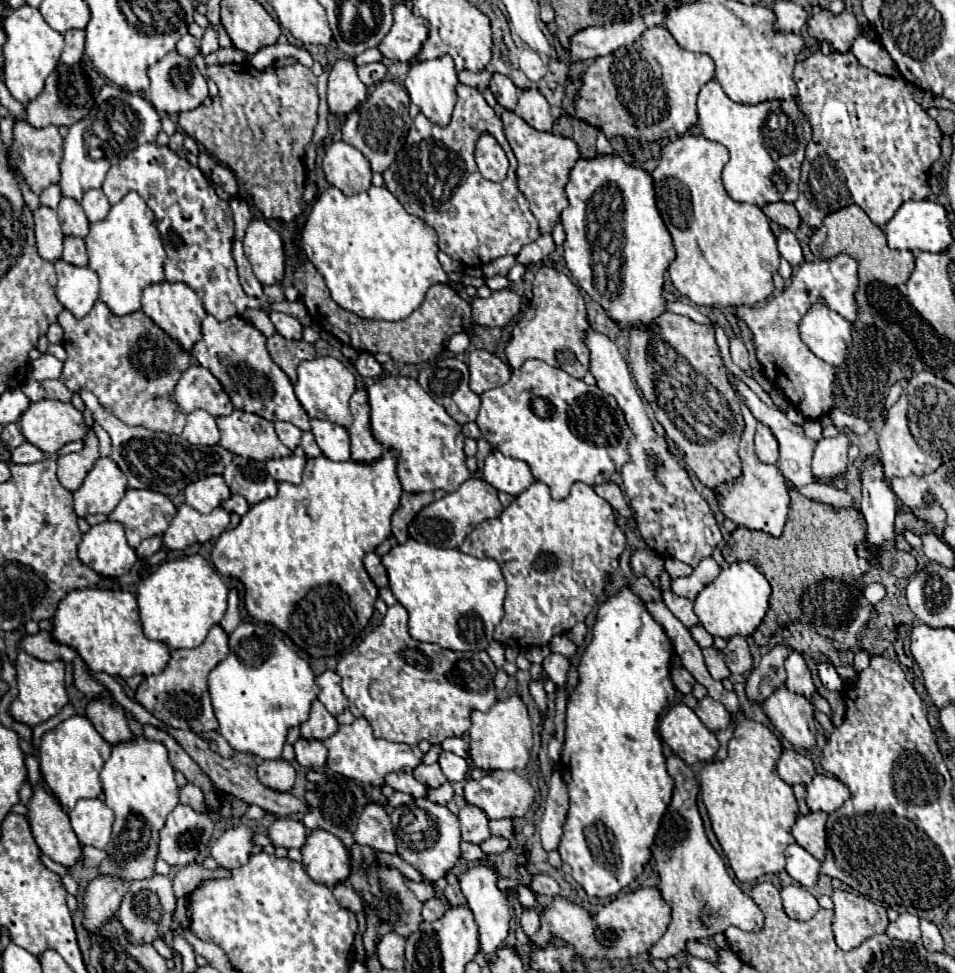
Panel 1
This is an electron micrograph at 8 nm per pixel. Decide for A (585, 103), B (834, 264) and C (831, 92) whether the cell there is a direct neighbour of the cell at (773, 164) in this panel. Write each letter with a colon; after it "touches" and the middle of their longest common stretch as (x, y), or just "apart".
A: touches (697, 98)
B: apart
C: touches (799, 173)

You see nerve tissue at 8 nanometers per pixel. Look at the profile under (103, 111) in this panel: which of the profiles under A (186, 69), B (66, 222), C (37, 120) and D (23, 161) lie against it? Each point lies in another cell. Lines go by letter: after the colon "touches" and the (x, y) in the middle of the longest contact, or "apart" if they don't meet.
A: touches (147, 99)
B: touches (71, 197)
C: touches (82, 117)
D: touches (61, 160)

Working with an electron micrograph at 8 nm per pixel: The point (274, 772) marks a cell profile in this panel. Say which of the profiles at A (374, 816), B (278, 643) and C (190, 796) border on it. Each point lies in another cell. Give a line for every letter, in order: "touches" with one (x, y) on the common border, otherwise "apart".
A: apart
B: touches (272, 759)
C: apart

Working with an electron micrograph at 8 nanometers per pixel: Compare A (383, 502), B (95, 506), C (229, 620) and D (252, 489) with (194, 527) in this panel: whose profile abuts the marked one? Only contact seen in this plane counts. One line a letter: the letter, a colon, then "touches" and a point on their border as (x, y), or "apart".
A: touches (219, 534)
B: apart
C: apart
D: apart

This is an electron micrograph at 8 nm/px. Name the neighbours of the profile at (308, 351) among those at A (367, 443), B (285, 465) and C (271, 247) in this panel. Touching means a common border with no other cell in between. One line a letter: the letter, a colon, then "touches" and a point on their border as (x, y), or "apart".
A: apart
B: apart
C: apart

